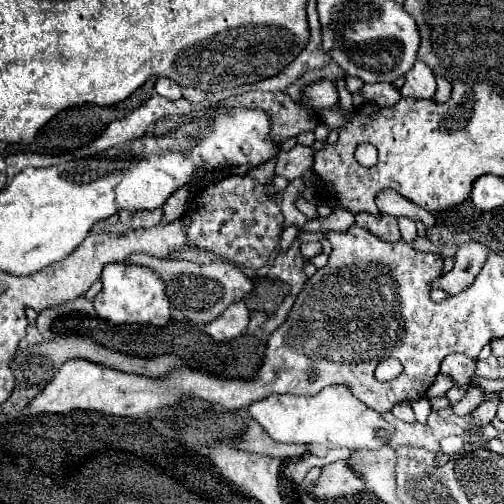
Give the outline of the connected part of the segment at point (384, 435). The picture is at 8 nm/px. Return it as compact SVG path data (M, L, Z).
M330 385L314 397L270 395L264 401L252 403L248 413L274 441L280 443L322 445L328 449L380 449L388 445L392 437L392 427L384 421L384 417L356 399L346 385Z

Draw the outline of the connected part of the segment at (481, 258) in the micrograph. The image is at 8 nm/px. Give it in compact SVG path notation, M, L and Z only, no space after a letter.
M484 243L460 245L456 253L454 269L450 273L444 273L444 277L438 279L432 289L444 289L448 295L460 293L464 287L468 287L476 279L488 255L490 255L490 249Z

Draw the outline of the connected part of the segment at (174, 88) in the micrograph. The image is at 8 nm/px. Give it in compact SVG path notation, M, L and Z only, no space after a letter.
M160 77L156 81L156 87L154 87L162 97L166 99L180 99L182 97L182 91L180 91L180 85L176 85L172 79L166 79L166 77Z

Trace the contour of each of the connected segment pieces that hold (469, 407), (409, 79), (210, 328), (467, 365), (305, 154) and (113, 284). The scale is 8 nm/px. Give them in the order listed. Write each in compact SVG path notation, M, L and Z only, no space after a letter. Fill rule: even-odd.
M470 385L466 391L466 397L462 401L454 403L454 413L456 415L468 415L482 403L482 399L484 399L484 389L478 385Z
M416 61L414 67L404 75L404 85L400 87L400 97L412 97L412 99L432 99L436 91L436 79L432 75L432 71Z
M238 301L230 305L218 319L208 323L206 333L216 341L236 339L248 327L248 321L250 321L250 311L242 301Z
M448 355L440 365L440 373L448 375L456 387L470 385L474 377L474 369L476 369L476 361L466 355Z
M296 145L294 149L278 155L276 175L296 179L302 177L306 171L310 171L312 165L314 165L314 149L308 145Z
M108 263L102 271L102 291L94 299L94 309L98 317L122 325L122 323L150 323L166 325L170 321L170 301L166 297L164 283L160 277L148 269L126 263Z

